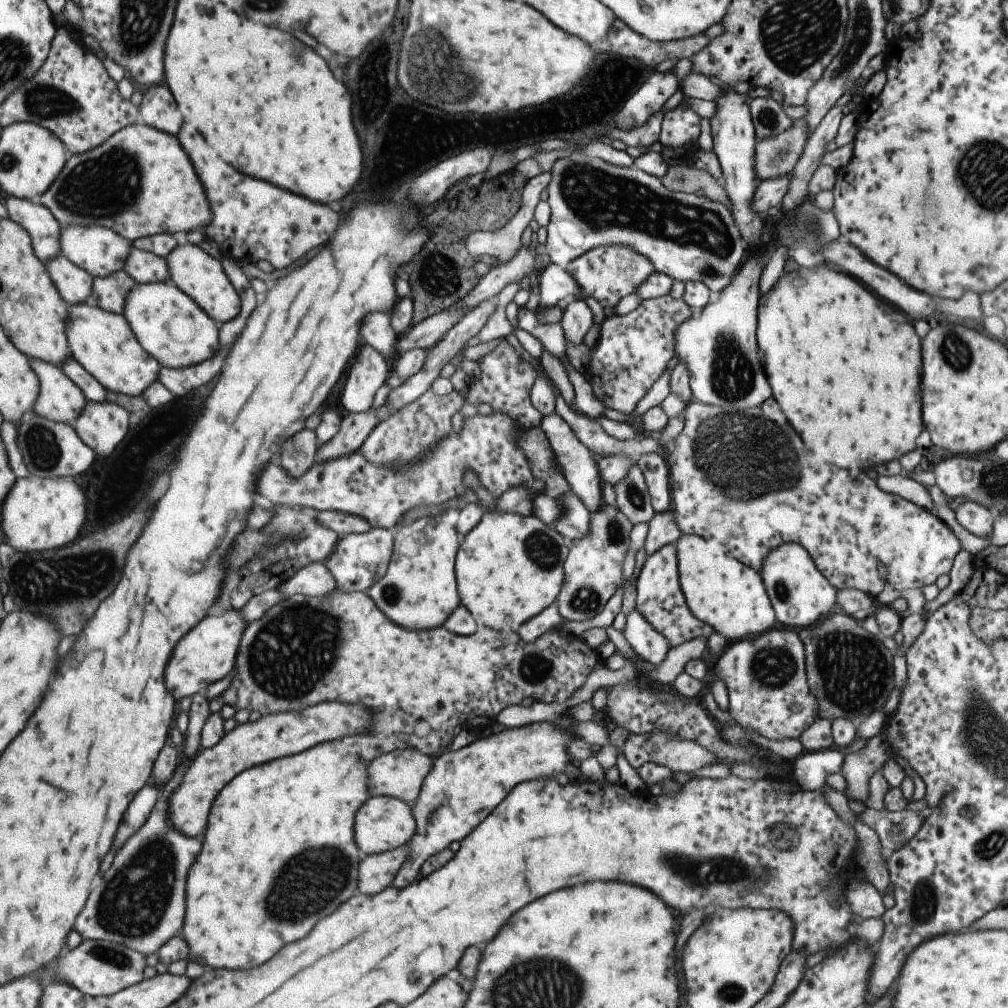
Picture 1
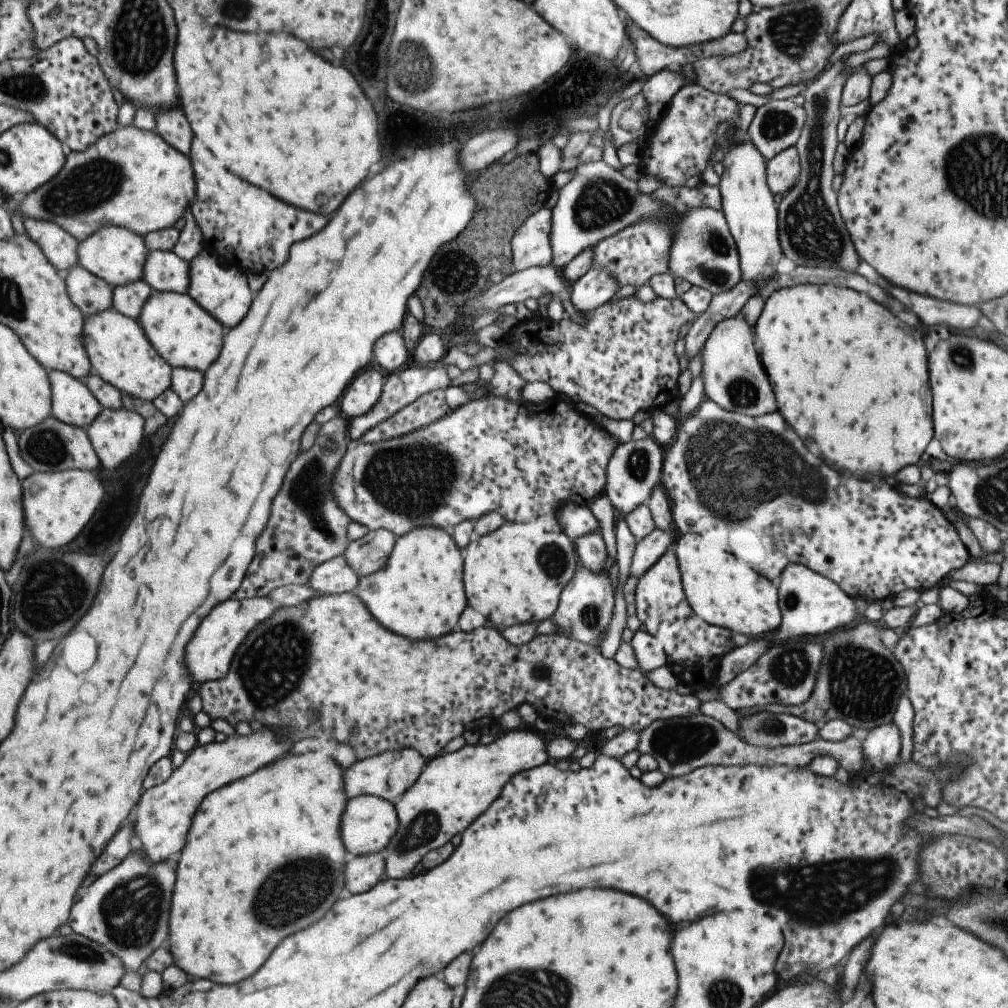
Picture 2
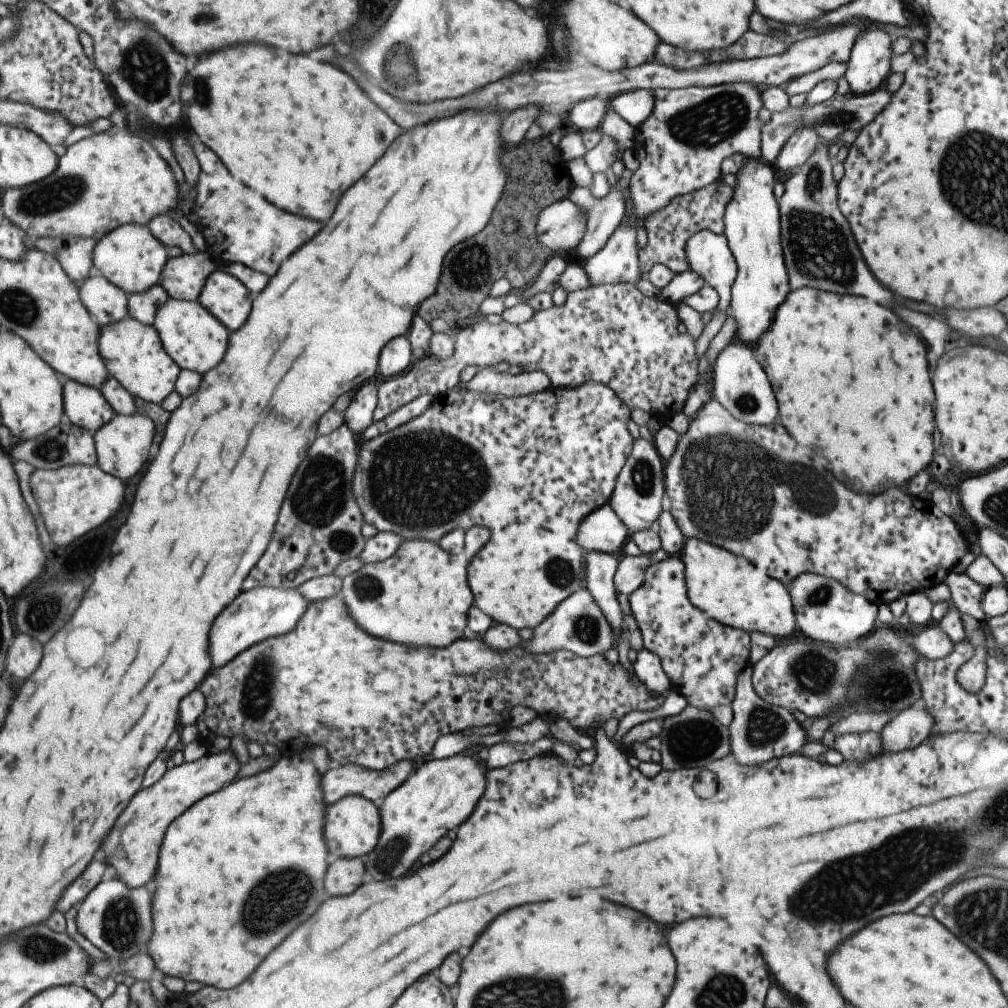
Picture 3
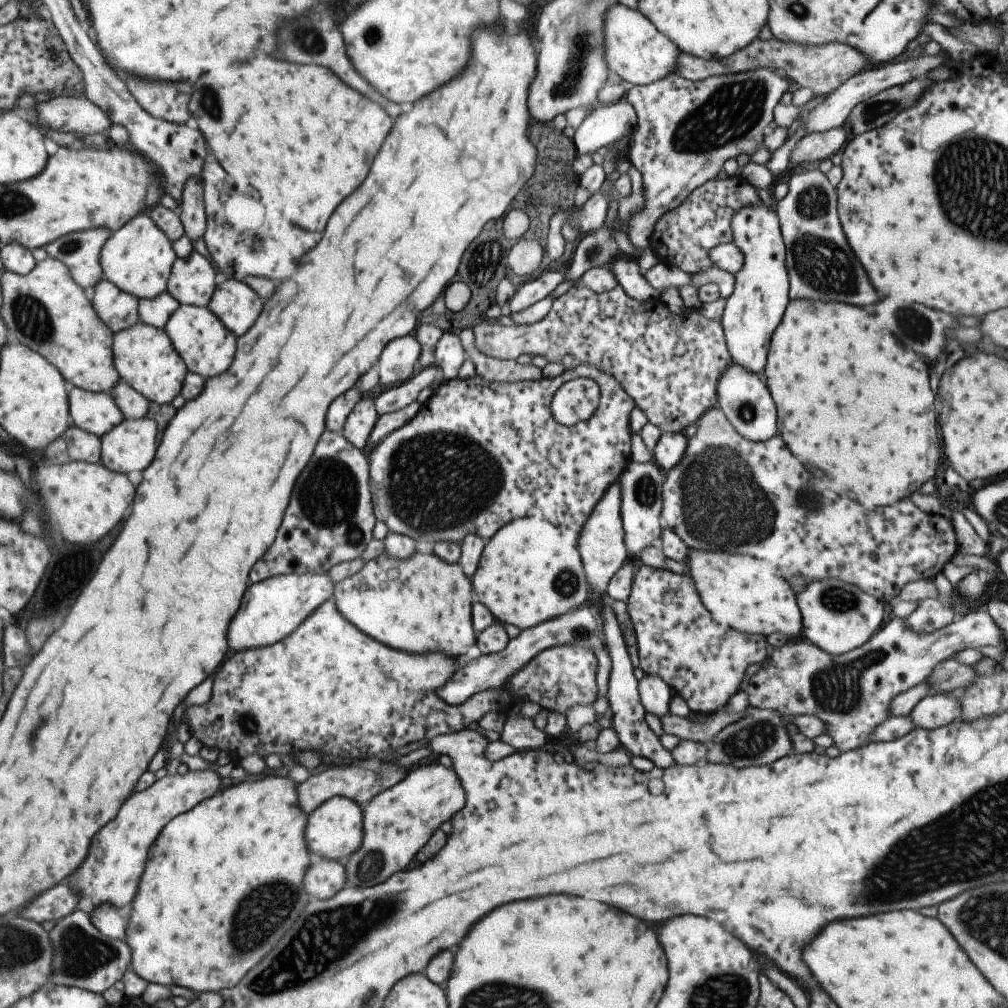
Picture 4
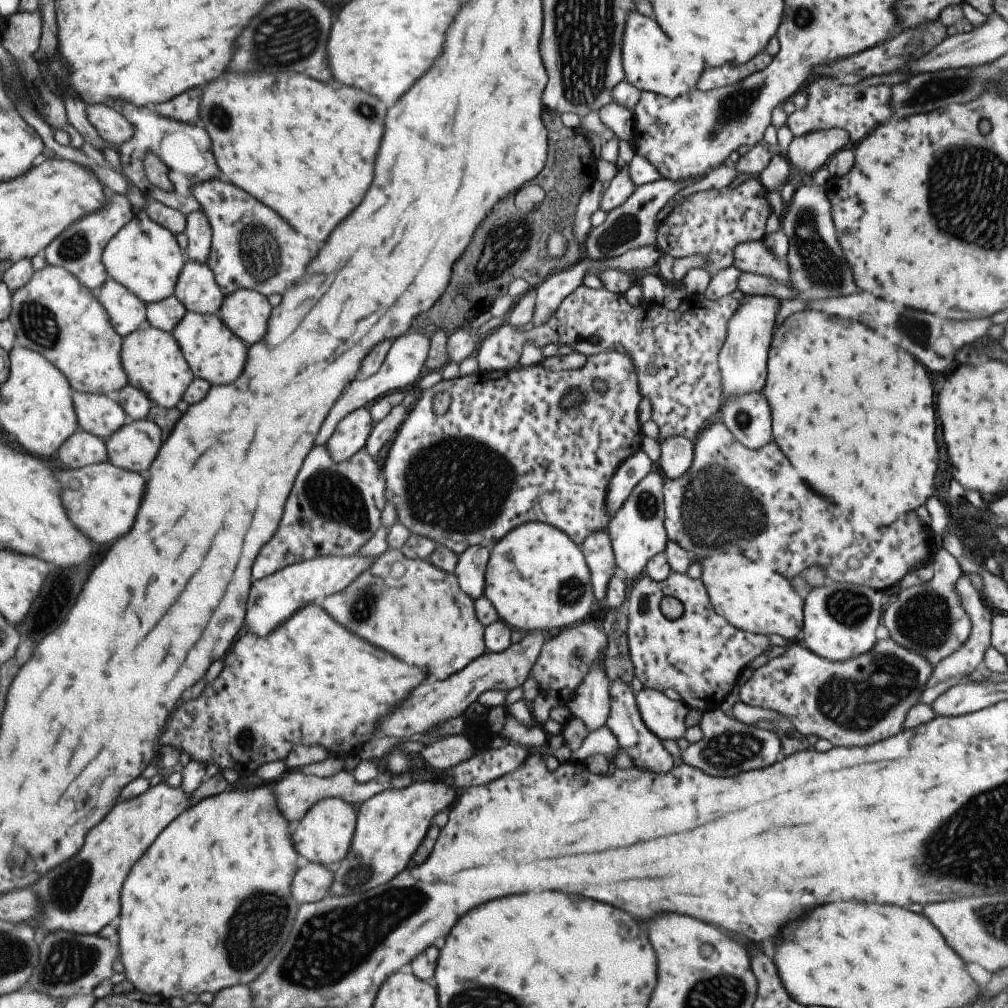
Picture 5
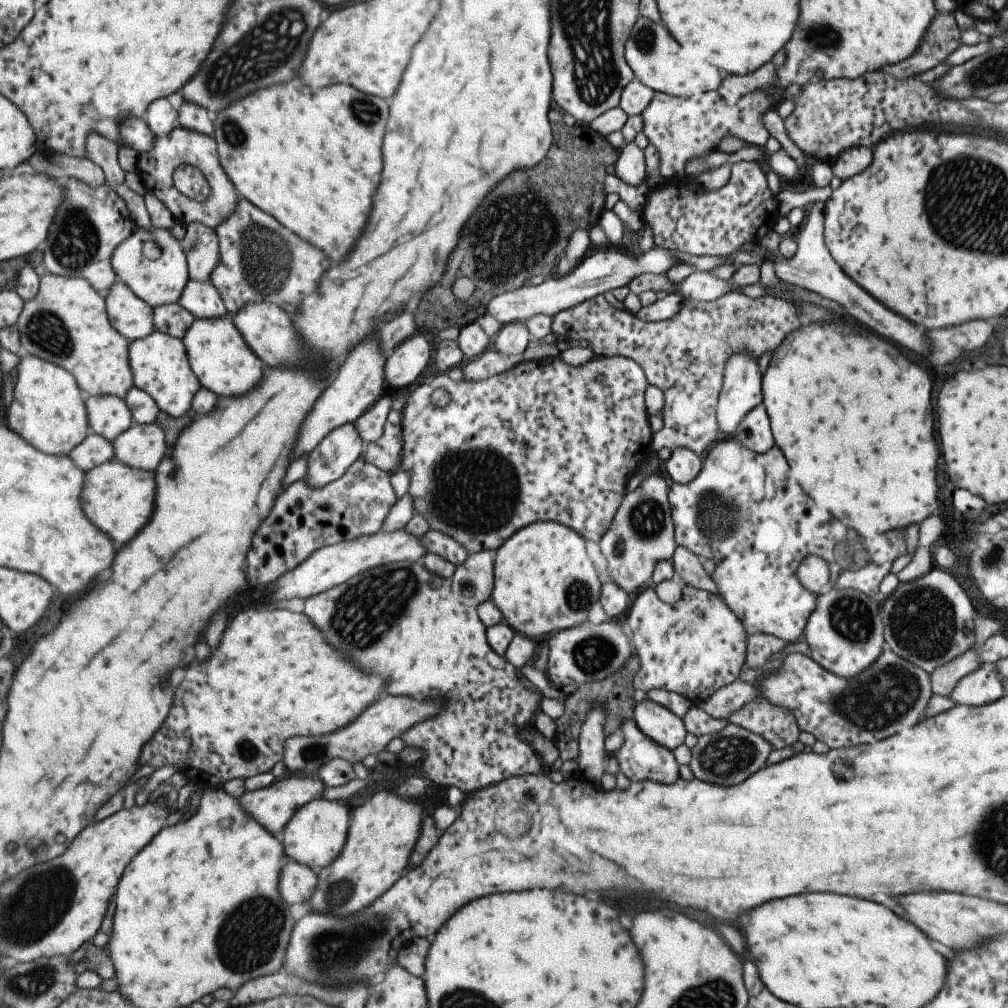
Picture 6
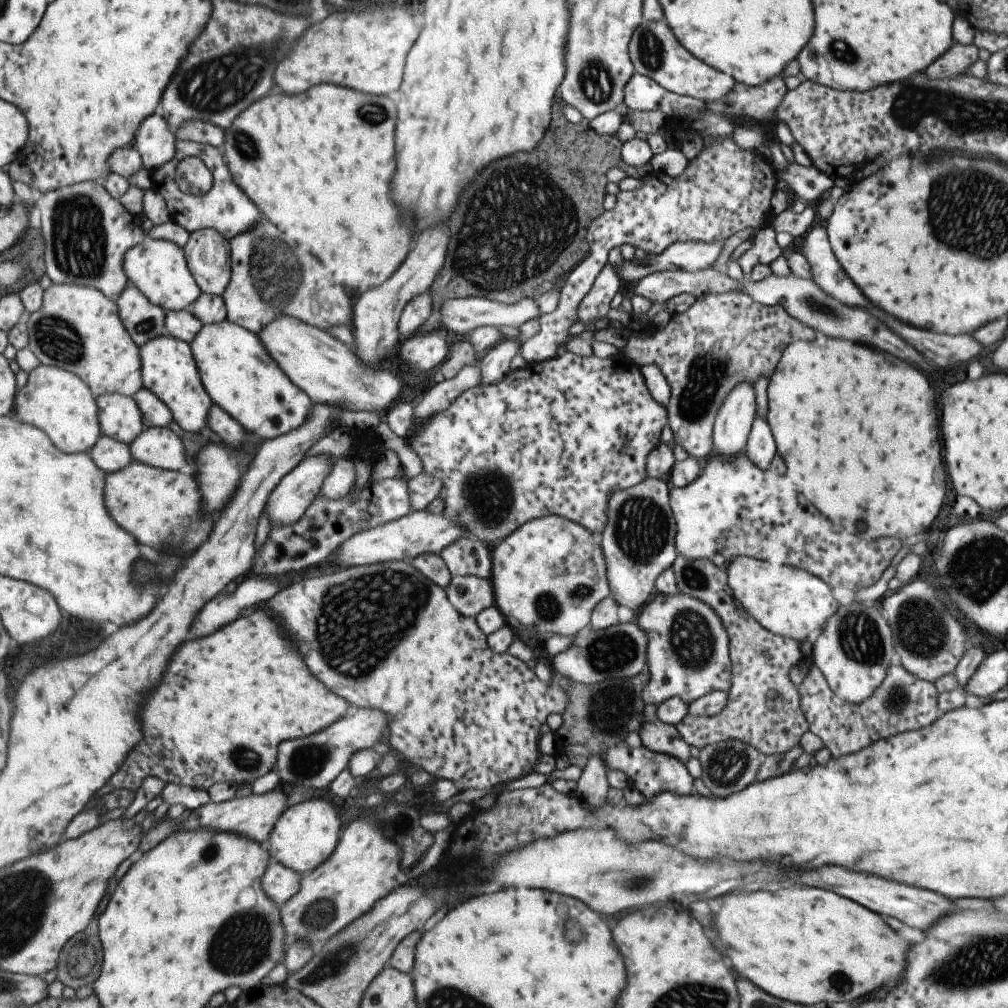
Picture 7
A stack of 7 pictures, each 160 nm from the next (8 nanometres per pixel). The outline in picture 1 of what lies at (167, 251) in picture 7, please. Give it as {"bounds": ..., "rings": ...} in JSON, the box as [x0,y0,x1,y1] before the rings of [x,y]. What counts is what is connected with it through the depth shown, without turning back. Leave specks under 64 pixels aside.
{"bounds":[62,226,133,278],"rings":[[[67,226],[63,228],[62,254],[94,278],[107,278],[109,274],[124,270],[133,244],[128,244],[118,234],[103,226]]]}

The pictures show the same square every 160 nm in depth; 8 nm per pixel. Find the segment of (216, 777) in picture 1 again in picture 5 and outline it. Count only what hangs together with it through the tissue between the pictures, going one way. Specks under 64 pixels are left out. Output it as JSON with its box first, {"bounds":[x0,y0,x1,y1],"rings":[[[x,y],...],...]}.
{"bounds":[34,781,190,938],"rings":[[[162,781],[135,798],[119,801],[119,804],[86,834],[83,848],[70,861],[65,861],[37,882],[39,888],[34,889],[42,902],[42,914],[37,919],[40,925],[36,928],[40,938],[59,931],[79,934],[98,933],[107,922],[111,922],[119,914],[119,900],[121,900],[119,892],[122,892],[123,881],[129,876],[135,861],[142,857],[168,823],[190,806],[189,798],[190,794],[183,792],[180,787],[172,788]]]}

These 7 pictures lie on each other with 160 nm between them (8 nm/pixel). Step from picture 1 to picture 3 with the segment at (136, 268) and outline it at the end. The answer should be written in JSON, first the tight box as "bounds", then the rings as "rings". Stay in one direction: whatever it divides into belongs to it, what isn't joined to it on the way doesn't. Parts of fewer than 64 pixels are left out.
{"bounds":[157,252,217,301],"rings":[[[207,252],[182,253],[181,256],[167,257],[157,285],[167,292],[167,297],[197,301],[207,276],[216,269],[217,266],[211,261]]]}

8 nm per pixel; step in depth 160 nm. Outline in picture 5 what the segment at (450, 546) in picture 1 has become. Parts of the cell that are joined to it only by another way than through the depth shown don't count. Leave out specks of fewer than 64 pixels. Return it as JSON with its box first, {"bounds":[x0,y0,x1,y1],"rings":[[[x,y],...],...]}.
{"bounds":[319,549,485,682],"rings":[[[385,549],[376,556],[343,590],[326,596],[319,606],[340,624],[371,642],[373,646],[389,652],[403,662],[423,664],[427,668],[426,682],[440,681],[461,670],[485,651],[484,626],[476,619],[474,600],[457,584],[455,573],[433,566],[428,559],[409,559],[400,550]]]}

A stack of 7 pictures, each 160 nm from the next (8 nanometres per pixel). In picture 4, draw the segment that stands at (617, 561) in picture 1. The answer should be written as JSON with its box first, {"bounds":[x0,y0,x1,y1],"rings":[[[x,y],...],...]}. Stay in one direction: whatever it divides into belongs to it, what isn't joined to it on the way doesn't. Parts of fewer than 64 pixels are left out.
{"bounds":[436,603,610,705],"rings":[[[589,603],[579,605],[577,609],[568,610],[565,614],[560,614],[558,617],[546,620],[545,622],[536,624],[530,629],[521,629],[520,633],[508,640],[505,648],[495,654],[481,655],[476,660],[470,661],[461,668],[456,668],[456,671],[451,675],[451,678],[436,691],[437,696],[444,700],[444,703],[450,705],[458,705],[460,702],[473,696],[475,693],[487,692],[487,690],[497,690],[503,688],[506,684],[506,680],[517,670],[525,666],[537,653],[544,651],[545,649],[556,647],[559,645],[573,645],[576,647],[583,647],[584,649],[590,650],[595,656],[598,662],[599,671],[596,677],[596,696],[605,695],[607,692],[608,676],[610,673],[610,658],[607,651],[604,651],[602,645],[602,634],[600,633],[599,620],[595,616],[595,612],[592,610]]]}

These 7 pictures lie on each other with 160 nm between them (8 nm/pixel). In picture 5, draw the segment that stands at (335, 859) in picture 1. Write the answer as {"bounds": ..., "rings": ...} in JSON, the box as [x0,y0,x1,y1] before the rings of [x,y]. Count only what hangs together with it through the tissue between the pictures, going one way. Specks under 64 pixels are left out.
{"bounds":[116,784,302,1000],"rings":[[[262,784],[247,788],[247,790],[232,787],[228,791],[203,798],[197,804],[187,807],[168,823],[149,845],[146,852],[142,854],[142,857],[135,861],[129,872],[131,878],[127,876],[122,884],[123,914],[119,914],[119,924],[116,926],[119,960],[124,966],[125,978],[135,989],[147,993],[152,999],[163,1000],[171,998],[171,996],[181,996],[181,992],[191,992],[191,994],[211,992],[211,994],[215,994],[217,990],[233,986],[233,984],[249,984],[269,964],[269,960],[279,952],[279,948],[291,930],[291,922],[297,912],[297,902],[291,898],[289,886],[294,872],[302,861],[292,845],[293,826],[284,819],[273,794],[271,787],[268,788]]]}

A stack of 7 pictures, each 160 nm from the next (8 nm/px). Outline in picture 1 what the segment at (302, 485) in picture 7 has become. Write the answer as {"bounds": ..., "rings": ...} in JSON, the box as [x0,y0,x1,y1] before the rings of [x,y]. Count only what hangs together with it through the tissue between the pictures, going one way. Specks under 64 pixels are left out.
{"bounds":[341,346,390,414],"rings":[[[361,346],[341,390],[341,404],[347,414],[366,412],[389,375],[390,366],[383,356],[371,346]]]}

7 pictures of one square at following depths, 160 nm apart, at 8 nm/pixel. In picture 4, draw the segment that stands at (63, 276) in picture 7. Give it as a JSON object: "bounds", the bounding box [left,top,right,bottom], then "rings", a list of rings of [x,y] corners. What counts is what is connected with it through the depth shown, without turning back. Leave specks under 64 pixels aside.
{"bounds":[45,229,110,289],"rings":[[[89,229],[69,233],[45,246],[51,257],[66,263],[74,279],[84,289],[92,289],[102,280],[101,250],[110,238],[107,229]]]}

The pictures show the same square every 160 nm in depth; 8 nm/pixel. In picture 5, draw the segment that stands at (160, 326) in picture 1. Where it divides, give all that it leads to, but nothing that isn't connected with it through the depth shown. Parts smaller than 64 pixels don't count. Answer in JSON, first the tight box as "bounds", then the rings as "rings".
{"bounds":[170,311,247,384],"rings":[[[186,311],[170,333],[195,377],[203,379],[209,384],[227,384],[239,376],[239,372],[245,364],[247,348],[243,341],[222,323],[217,314],[202,315]]]}

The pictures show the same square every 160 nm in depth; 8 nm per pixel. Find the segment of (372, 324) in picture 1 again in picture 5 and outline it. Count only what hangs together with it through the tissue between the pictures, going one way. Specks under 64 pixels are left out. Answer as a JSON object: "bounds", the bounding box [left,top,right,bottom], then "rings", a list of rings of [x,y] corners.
{"bounds":[315,334,430,444],"rings":[[[403,334],[399,338],[395,338],[387,350],[387,356],[379,368],[379,372],[375,376],[369,376],[369,378],[363,378],[363,380],[353,380],[351,382],[351,388],[347,386],[347,390],[343,390],[343,394],[339,396],[339,400],[331,406],[327,418],[323,420],[321,424],[321,430],[315,438],[315,444],[326,444],[327,439],[331,436],[334,431],[335,425],[341,420],[346,414],[349,414],[352,410],[359,407],[364,407],[370,400],[381,398],[391,390],[405,390],[406,386],[415,382],[417,378],[422,377],[425,373],[424,362],[428,355],[430,347],[430,340],[422,334]]]}

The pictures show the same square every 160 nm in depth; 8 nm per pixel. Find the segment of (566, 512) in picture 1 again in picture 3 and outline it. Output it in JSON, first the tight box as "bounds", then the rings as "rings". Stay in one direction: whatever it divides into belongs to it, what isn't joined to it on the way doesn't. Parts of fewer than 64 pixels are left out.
{"bounds":[583,551,624,647],"rings":[[[583,551],[583,586],[611,628],[613,647],[617,646],[617,638],[621,634],[621,626],[624,625],[616,600],[617,593],[612,582],[617,564],[614,556],[609,556],[609,554]]]}

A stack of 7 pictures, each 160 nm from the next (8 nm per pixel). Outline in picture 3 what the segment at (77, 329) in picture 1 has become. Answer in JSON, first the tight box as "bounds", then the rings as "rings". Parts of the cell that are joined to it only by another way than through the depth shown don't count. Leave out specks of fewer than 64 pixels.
{"bounds":[98,316,180,405],"rings":[[[127,316],[122,321],[103,326],[98,346],[110,377],[134,398],[138,397],[144,402],[160,405],[163,398],[167,398],[167,394],[174,391],[180,369],[163,351],[159,334],[153,326],[143,325]]]}

